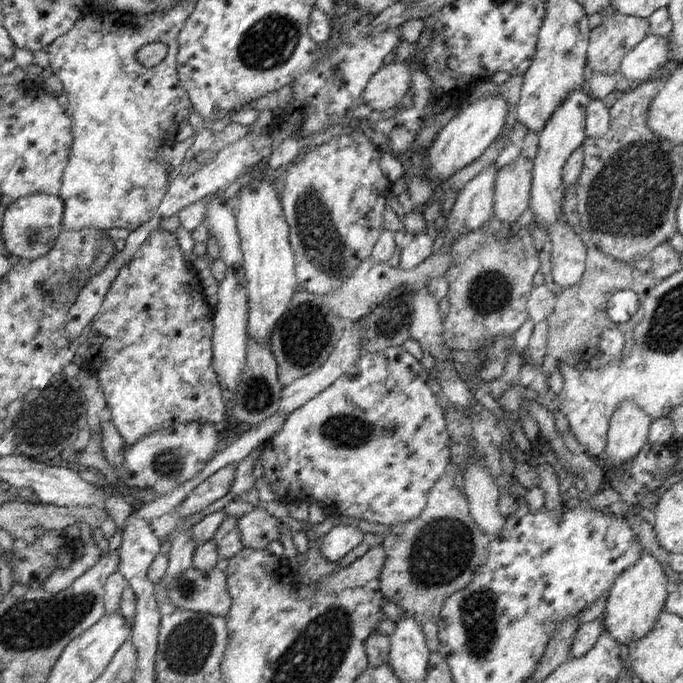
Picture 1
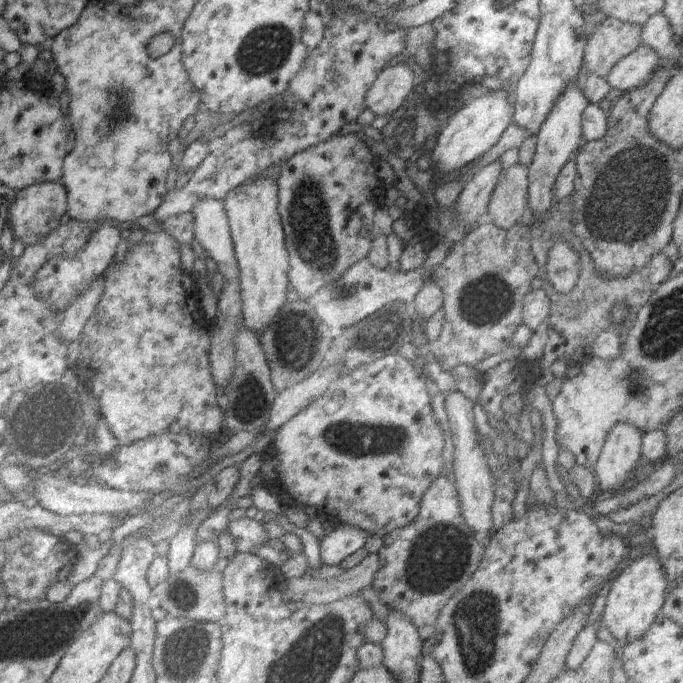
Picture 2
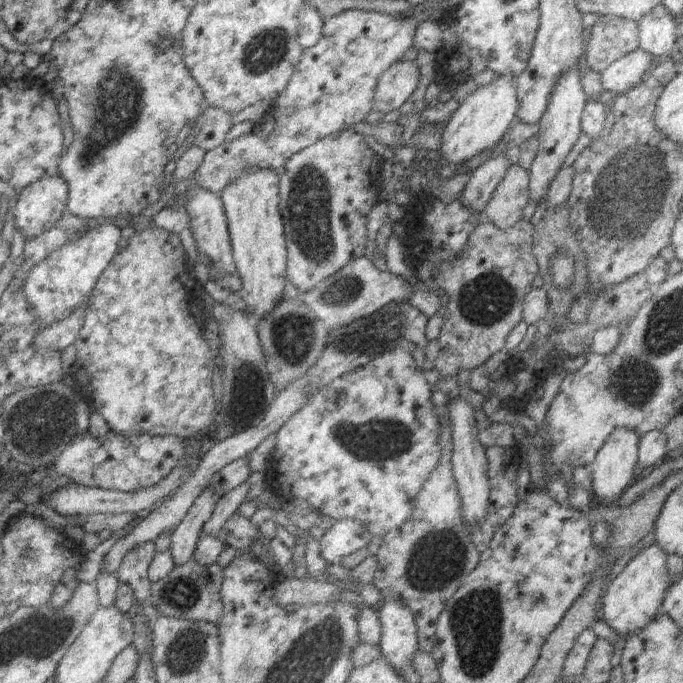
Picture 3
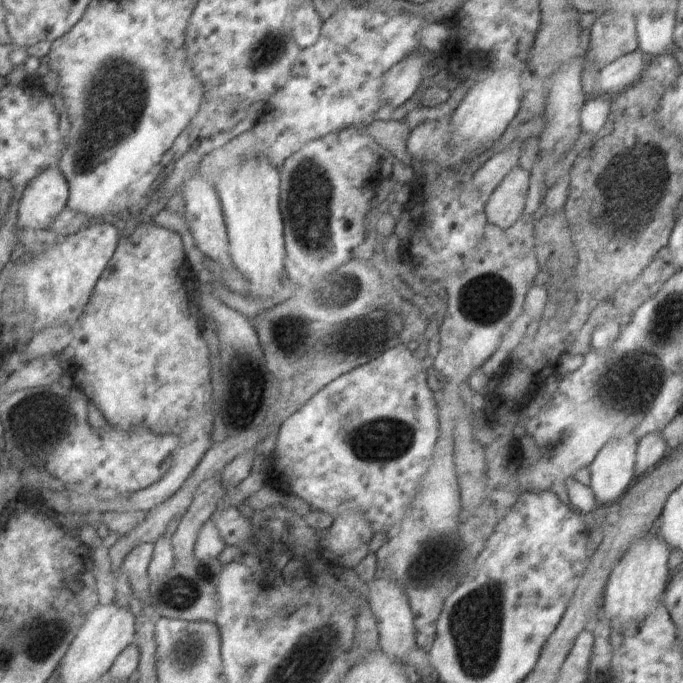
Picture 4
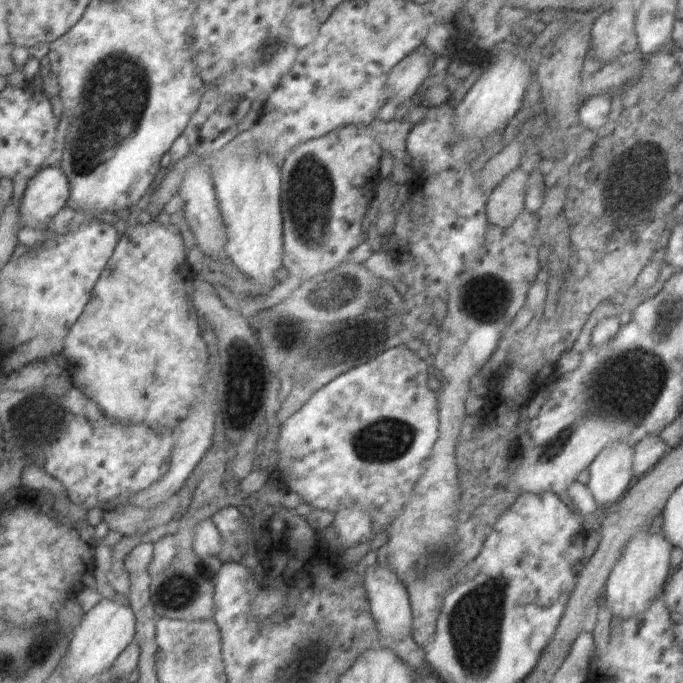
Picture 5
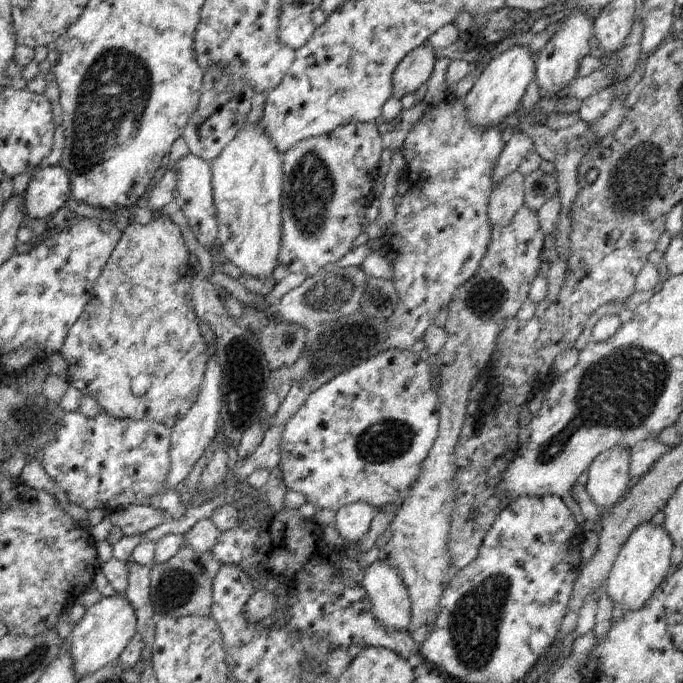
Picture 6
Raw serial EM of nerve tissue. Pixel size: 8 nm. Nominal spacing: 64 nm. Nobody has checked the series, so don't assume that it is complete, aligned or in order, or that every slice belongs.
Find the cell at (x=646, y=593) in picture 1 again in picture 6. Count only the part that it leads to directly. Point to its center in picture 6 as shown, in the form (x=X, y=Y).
(x=643, y=565)

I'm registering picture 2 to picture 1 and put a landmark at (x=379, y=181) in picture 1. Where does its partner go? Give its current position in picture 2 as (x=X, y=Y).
(x=375, y=189)

